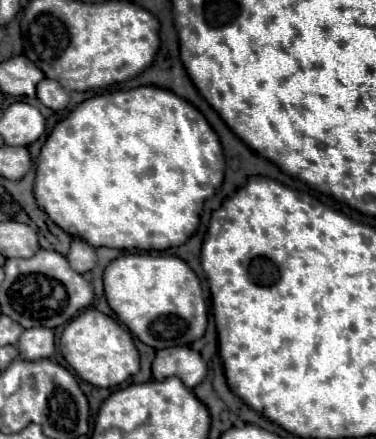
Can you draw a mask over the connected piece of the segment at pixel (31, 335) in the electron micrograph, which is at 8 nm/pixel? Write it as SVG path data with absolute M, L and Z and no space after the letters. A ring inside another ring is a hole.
M48 327L24 329L18 341L18 351L24 359L36 361L54 355L54 333Z

